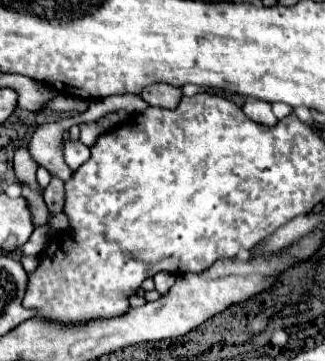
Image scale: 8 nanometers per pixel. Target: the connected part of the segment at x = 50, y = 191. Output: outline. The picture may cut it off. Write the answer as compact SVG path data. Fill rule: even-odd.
M53 178L51 184L43 190L43 198L45 198L45 204L49 206L51 214L61 212L61 206L63 206L63 180Z

